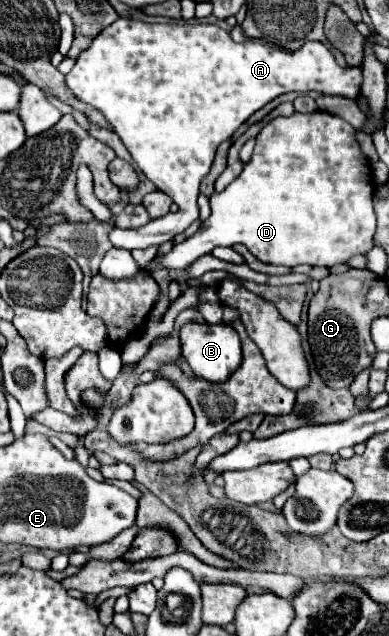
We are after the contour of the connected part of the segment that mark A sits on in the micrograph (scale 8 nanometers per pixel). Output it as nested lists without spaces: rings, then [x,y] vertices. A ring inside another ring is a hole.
[[[119,18],[115,24],[107,26],[105,30],[101,30],[95,40],[91,42],[91,46],[87,50],[81,52],[81,56],[77,58],[73,70],[65,76],[67,78],[67,88],[85,104],[97,108],[105,118],[107,122],[113,126],[113,132],[123,140],[123,144],[127,146],[127,150],[131,152],[135,164],[141,168],[141,172],[157,186],[161,188],[163,192],[167,192],[173,202],[179,206],[179,210],[175,214],[167,214],[161,218],[150,220],[145,226],[141,228],[135,228],[135,230],[121,230],[121,228],[115,228],[111,234],[109,234],[109,240],[115,248],[125,248],[125,250],[135,250],[135,248],[149,248],[149,246],[161,246],[163,242],[169,242],[173,240],[173,236],[181,234],[193,220],[199,218],[199,208],[197,208],[197,196],[199,196],[199,184],[201,180],[209,174],[209,168],[213,164],[213,158],[215,158],[215,150],[221,142],[225,142],[227,138],[231,138],[231,134],[259,108],[263,108],[267,102],[271,102],[273,98],[285,94],[285,92],[319,92],[319,94],[327,94],[327,96],[343,96],[343,98],[355,98],[359,94],[359,88],[361,88],[361,82],[363,82],[363,76],[361,76],[361,68],[341,68],[339,64],[335,64],[335,58],[333,54],[329,52],[327,46],[323,46],[321,42],[305,42],[299,50],[295,52],[285,52],[285,50],[279,50],[277,46],[271,46],[271,44],[261,44],[259,40],[245,40],[241,44],[233,42],[229,32],[223,30],[221,26],[217,24],[145,24],[145,22],[139,22],[139,20],[127,20],[127,18]]]

